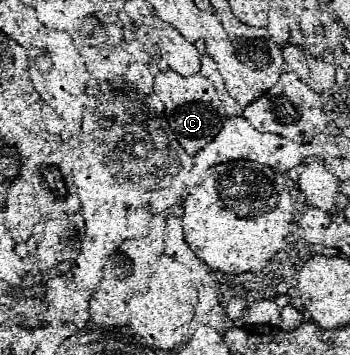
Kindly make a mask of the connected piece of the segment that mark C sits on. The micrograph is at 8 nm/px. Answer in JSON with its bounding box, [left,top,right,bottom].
[153,69,225,157]

